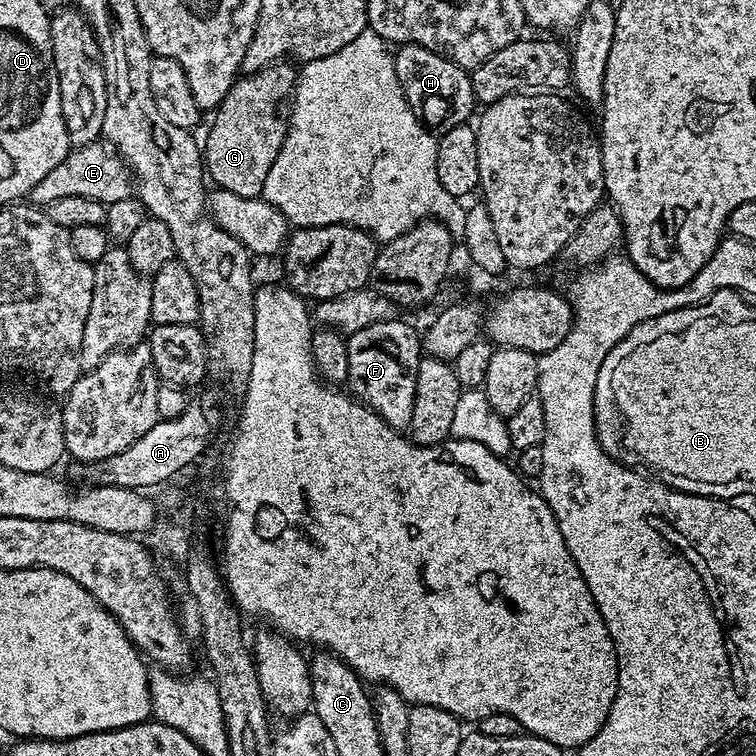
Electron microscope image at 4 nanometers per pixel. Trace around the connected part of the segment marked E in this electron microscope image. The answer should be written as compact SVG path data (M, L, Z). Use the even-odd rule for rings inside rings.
M97 142L68 151L66 158L62 158L62 162L58 162L58 166L54 166L54 170L50 170L50 174L46 174L38 186L34 186L30 200L33 205L47 206L50 202L58 202L58 198L94 198L94 202L107 206L122 202L122 198L133 195L133 192L134 177L123 156L115 147Z

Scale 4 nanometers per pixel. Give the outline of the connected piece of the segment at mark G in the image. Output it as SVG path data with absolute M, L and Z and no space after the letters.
M277 62L267 64L257 72L241 75L215 109L213 116L216 117L208 128L208 137L202 140L206 176L215 187L230 190L230 194L242 194L242 198L254 198L263 193L266 174L270 174L270 166L274 166L274 158L278 158L278 150L282 150L282 142L288 133L290 101L298 80L297 69L291 66L288 62Z

